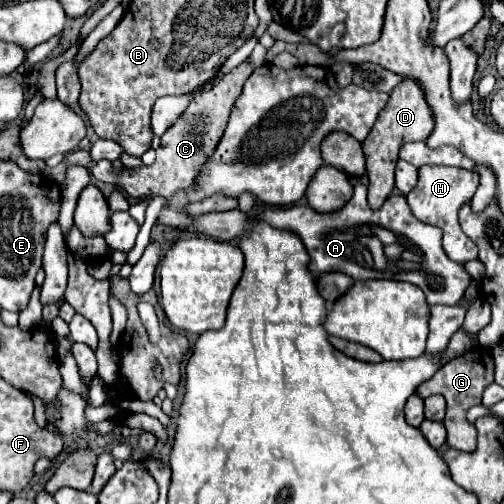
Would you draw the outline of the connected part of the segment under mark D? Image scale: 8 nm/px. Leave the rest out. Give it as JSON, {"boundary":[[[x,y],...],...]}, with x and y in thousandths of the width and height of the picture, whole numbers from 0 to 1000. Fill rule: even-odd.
{"boundary":[[[800,155],[796,167],[776,183],[776,194],[768,210],[752,222],[752,234],[732,262],[732,270],[720,282],[720,302],[728,317],[728,353],[732,353],[732,405],[736,413],[752,413],[752,405],[764,401],[764,393],[776,385],[784,361],[780,361],[780,341],[788,325],[788,306],[792,294],[804,282],[823,282],[823,278],[847,278],[851,266],[863,254],[863,234],[859,218],[843,194],[843,183],[835,167],[819,155]]]}

